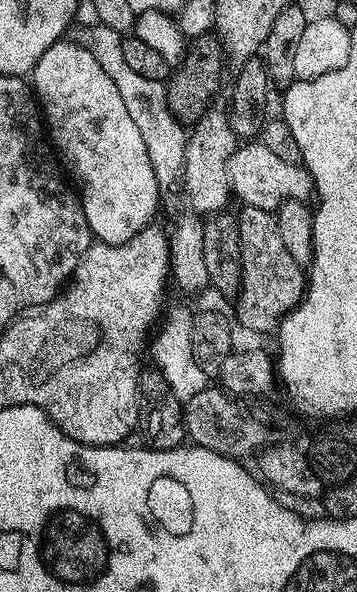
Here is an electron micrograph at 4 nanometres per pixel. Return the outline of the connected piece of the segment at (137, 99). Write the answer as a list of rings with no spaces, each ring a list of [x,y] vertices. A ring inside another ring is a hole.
[[[91,23],[80,36],[80,43],[96,55],[96,63],[104,67],[108,79],[116,83],[120,95],[124,95],[124,107],[128,107],[128,115],[132,115],[132,123],[140,130],[144,139],[144,147],[148,147],[148,159],[152,159],[152,171],[156,171],[159,182],[166,183],[181,178],[182,168],[186,165],[187,130],[181,121],[177,121],[168,107],[166,85],[161,81],[144,79],[124,60],[123,34],[112,27]]]

